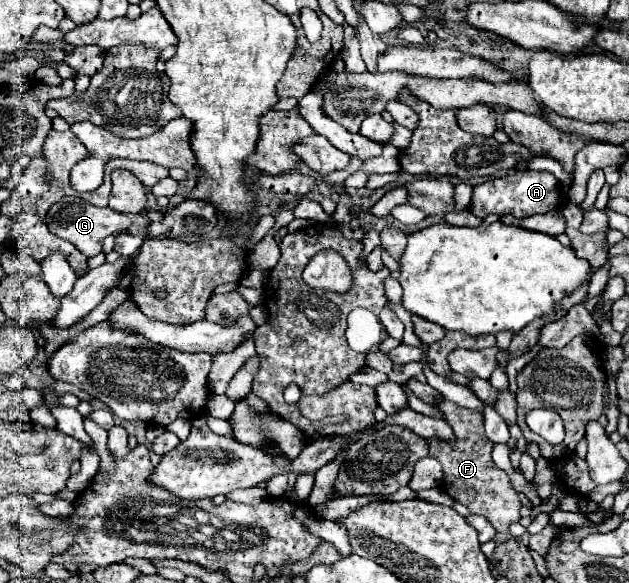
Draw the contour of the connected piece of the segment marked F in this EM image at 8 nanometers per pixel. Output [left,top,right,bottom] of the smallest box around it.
[430,399,520,531]

